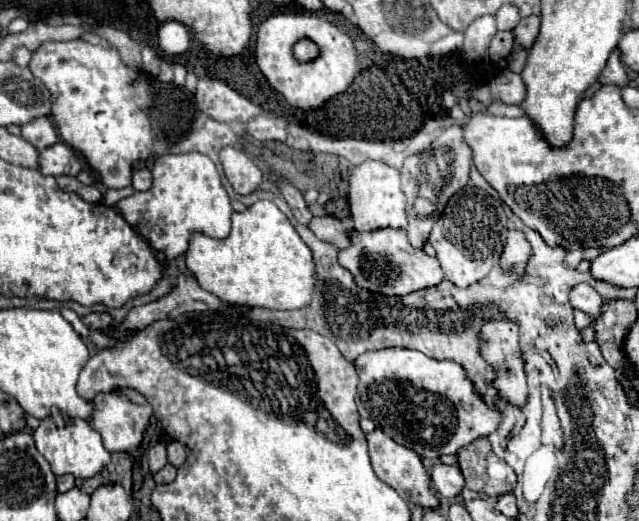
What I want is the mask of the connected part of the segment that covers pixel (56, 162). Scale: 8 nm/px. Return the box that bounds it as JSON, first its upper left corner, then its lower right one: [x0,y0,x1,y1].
[39,142,83,176]

